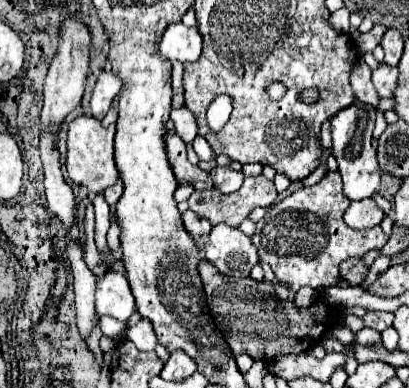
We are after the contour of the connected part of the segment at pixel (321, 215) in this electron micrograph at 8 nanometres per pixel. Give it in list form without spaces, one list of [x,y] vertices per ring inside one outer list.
[[[326,173],[316,185],[304,187],[276,205],[268,207],[266,215],[256,223],[252,245],[258,249],[260,261],[268,263],[278,281],[284,281],[294,293],[300,287],[334,287],[340,279],[340,263],[346,259],[360,259],[370,249],[380,249],[386,243],[384,231],[352,229],[344,223],[343,215],[350,200],[342,191],[338,173]]]

